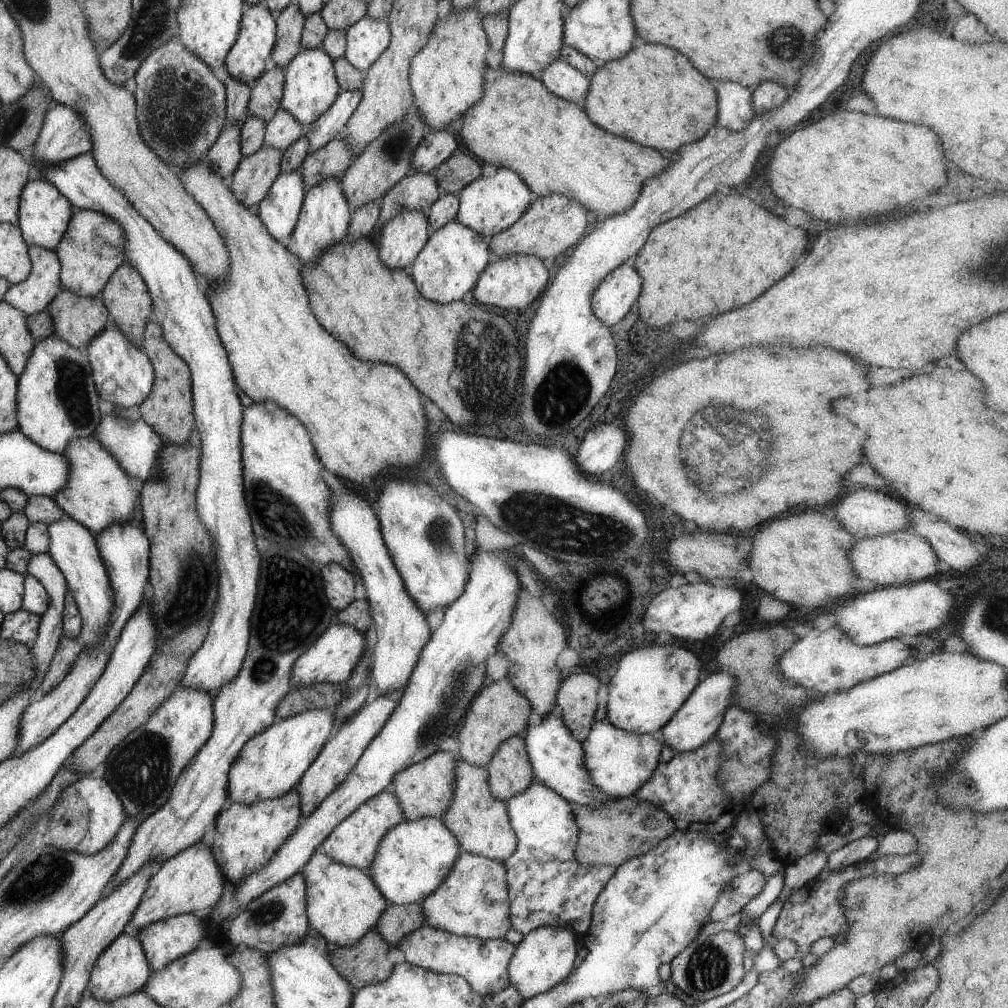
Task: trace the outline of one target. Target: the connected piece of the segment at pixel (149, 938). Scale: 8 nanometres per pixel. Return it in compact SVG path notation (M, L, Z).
M186 913L170 919L159 920L154 925L140 931L137 936L142 942L143 951L151 963L151 967L158 972L162 971L168 964L174 963L175 960L195 951L198 942L206 938L206 924L202 922L202 918L198 920L196 914Z

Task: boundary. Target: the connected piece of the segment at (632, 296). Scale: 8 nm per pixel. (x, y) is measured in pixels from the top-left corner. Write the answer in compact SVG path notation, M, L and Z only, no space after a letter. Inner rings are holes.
M632 261L622 263L593 292L591 307L608 328L629 314L642 290L642 279Z

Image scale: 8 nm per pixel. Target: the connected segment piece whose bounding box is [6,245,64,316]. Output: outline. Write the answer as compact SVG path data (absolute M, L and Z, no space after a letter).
M30 246L31 274L26 280L11 285L6 300L30 316L47 310L62 291L62 264L52 249Z

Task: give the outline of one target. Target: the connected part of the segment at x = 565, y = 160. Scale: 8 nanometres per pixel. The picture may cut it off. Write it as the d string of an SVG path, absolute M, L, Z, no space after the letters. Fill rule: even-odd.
M487 66L483 97L461 119L464 121L460 132L463 143L478 160L513 170L537 197L564 195L580 203L587 212L592 210L606 217L632 208L643 183L660 176L671 163L659 150L622 140L592 124L583 107L554 96L536 77L511 73L502 67L494 70Z

